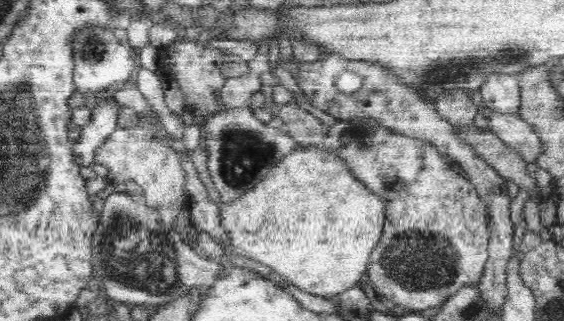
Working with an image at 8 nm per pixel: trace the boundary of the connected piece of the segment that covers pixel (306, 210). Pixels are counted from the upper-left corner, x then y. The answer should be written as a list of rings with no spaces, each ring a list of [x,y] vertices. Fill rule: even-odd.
[[[314,145],[290,151],[244,196],[217,207],[230,250],[234,250],[230,254],[260,262],[285,282],[322,298],[342,294],[357,285],[367,272],[370,256],[378,246],[378,236],[382,236],[382,220],[386,220],[386,203],[356,180],[332,150]]]

